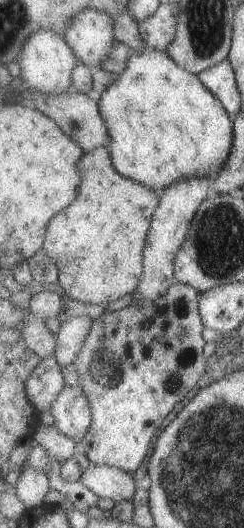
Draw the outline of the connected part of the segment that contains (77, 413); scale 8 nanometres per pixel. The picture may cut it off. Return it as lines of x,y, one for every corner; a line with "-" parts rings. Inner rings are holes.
66,385
51,406
54,425
78,445
92,425
91,404
80,385

